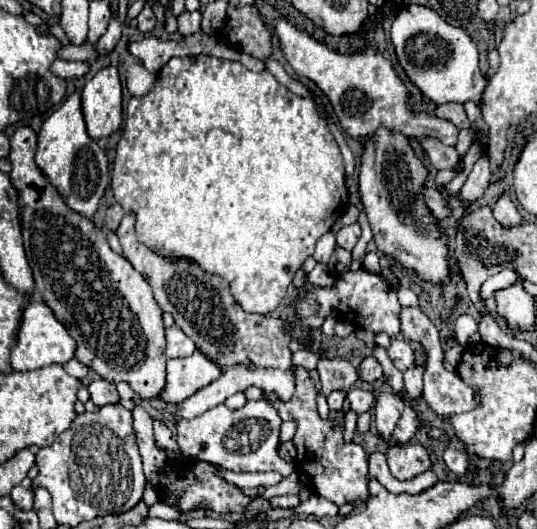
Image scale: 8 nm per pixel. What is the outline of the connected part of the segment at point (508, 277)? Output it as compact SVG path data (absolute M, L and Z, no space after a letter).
M502 270L502 272L498 272L498 274L494 274L494 276L490 276L484 284L482 284L482 288L480 288L480 300L484 302L484 298L492 298L492 294L498 290L498 288L504 288L504 286L508 286L508 284L512 284L512 282L516 282L520 276L518 276L518 272L516 270Z

